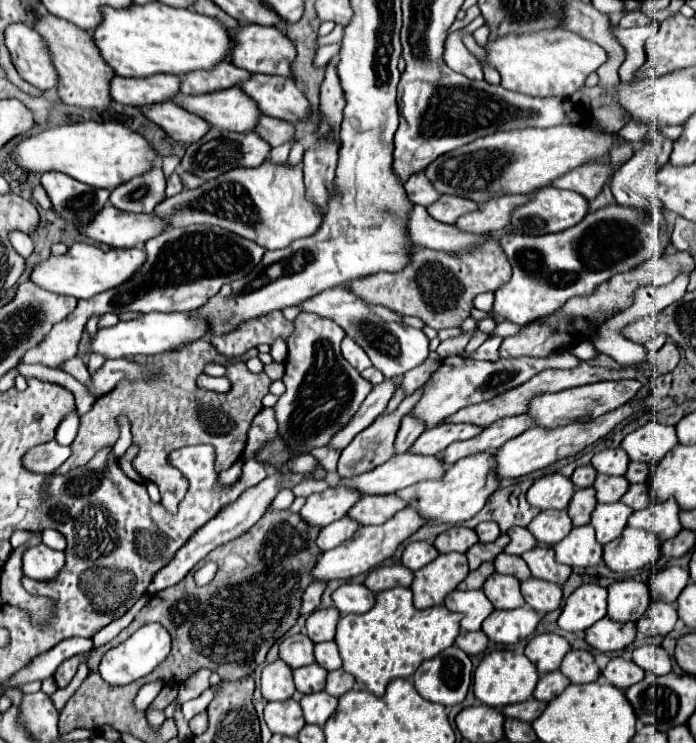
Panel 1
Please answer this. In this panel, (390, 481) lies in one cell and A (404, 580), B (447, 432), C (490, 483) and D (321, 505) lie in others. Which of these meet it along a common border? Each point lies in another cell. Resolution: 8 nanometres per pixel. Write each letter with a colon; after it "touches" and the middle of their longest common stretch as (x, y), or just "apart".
A: apart
B: touches (423, 454)
C: touches (422, 480)
D: touches (349, 487)

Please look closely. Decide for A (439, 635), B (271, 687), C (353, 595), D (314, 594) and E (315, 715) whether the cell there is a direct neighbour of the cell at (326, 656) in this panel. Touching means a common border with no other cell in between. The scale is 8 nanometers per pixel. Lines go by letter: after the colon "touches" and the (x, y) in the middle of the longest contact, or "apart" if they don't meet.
A: touches (338, 652)
B: apart
C: apart
D: apart
E: apart

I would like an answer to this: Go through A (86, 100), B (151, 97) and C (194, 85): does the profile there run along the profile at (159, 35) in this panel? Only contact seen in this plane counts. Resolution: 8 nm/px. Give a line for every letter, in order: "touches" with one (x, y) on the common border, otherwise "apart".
A: touches (102, 55)
B: touches (149, 76)
C: touches (203, 70)

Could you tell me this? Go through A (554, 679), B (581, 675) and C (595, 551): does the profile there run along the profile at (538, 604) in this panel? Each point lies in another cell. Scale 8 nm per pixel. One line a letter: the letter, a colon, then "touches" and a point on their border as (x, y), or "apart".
A: apart
B: apart
C: apart

